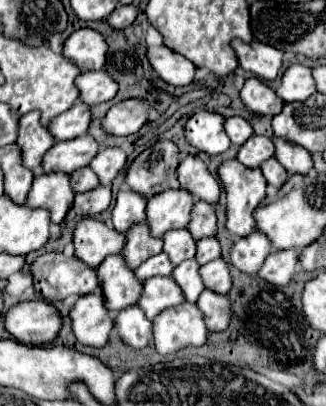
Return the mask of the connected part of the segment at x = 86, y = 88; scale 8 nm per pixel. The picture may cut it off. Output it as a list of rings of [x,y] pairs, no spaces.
[[[106,71],[80,73],[74,83],[80,91],[80,101],[86,103],[88,107],[110,101],[118,91],[118,83],[114,83],[114,79],[110,79],[110,75],[106,75]]]

